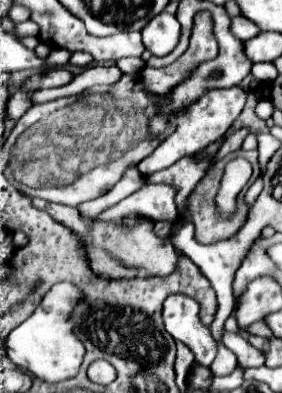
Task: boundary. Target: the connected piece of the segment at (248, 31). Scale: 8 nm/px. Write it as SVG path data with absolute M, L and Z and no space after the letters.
M238 16L238 18L232 18L232 32L240 38L242 41L248 41L250 38L254 38L258 32L262 32L252 20L244 18L244 16Z

